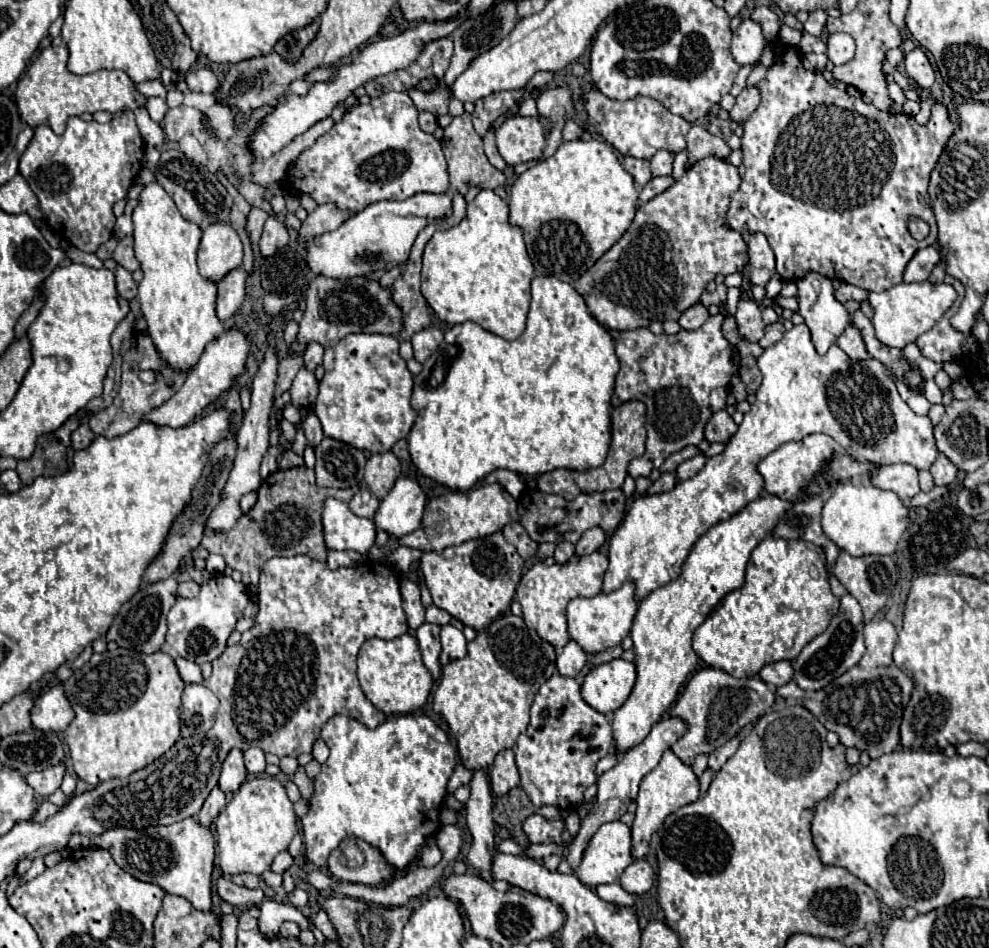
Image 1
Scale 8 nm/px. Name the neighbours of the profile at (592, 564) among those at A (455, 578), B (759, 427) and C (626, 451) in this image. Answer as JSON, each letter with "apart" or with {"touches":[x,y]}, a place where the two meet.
{"A":{"touches":[519,582]},"B":{"touches":[604,573]},"C":"apart"}

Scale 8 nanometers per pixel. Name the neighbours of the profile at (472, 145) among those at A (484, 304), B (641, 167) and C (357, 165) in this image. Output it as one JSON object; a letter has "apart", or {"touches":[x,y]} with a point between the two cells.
{"A":{"touches":[487,189]},"B":"apart","C":{"touches":[447,165]}}

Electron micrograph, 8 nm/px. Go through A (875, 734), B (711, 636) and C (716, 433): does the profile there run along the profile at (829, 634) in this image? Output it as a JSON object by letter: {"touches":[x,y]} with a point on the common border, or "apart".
{"A":{"touches":[848,669]},"B":{"touches":[821,632]},"C":"apart"}

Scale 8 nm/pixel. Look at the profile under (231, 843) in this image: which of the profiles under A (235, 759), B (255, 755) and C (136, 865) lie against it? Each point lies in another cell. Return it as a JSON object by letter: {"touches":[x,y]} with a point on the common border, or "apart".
{"A":{"touches":[239,786]},"B":{"touches":[256,774]},"C":{"touches":[215,848]}}

